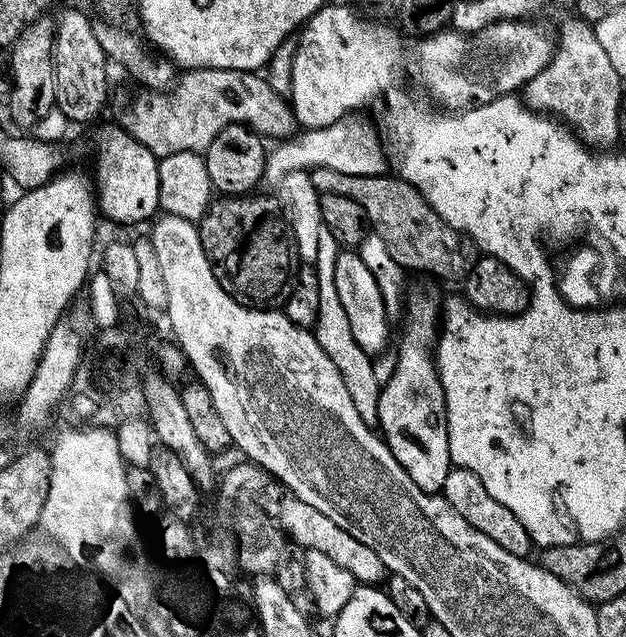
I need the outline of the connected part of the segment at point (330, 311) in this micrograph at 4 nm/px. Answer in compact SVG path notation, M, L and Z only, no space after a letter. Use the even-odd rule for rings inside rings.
M323 225L318 229L318 257L315 261L316 276L318 277L318 321L314 328L314 334L318 345L334 361L334 369L342 373L342 381L346 381L346 389L350 389L350 401L354 401L354 409L366 421L366 425L371 428L377 426L376 414L378 413L378 397L382 386L382 379L376 376L376 367L373 356L367 355L354 341L354 333L350 329L350 320L346 318L346 309L338 298L338 289L334 285L334 261L338 244L336 239Z

